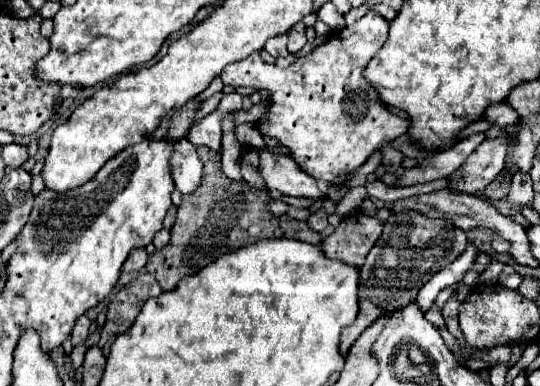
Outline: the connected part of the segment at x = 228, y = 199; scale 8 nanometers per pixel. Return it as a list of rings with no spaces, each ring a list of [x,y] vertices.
[[[197,147],[203,161],[203,179],[195,193],[185,195],[177,207],[177,221],[171,229],[171,241],[163,249],[157,249],[149,261],[147,271],[157,277],[163,291],[173,291],[173,287],[187,275],[195,275],[207,263],[219,259],[219,255],[239,249],[247,243],[259,239],[299,239],[311,245],[319,245],[319,237],[301,221],[291,221],[287,215],[273,217],[267,211],[269,195],[267,191],[251,189],[247,183],[235,183],[227,179],[219,167],[217,155],[209,147]]]

